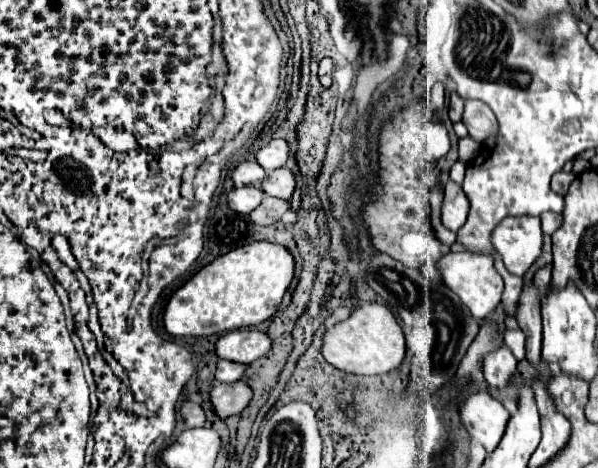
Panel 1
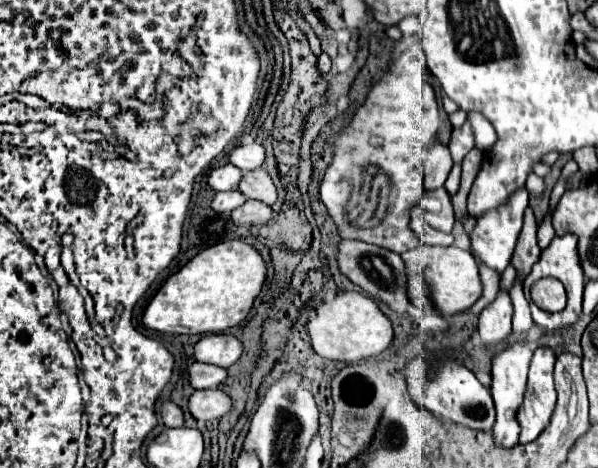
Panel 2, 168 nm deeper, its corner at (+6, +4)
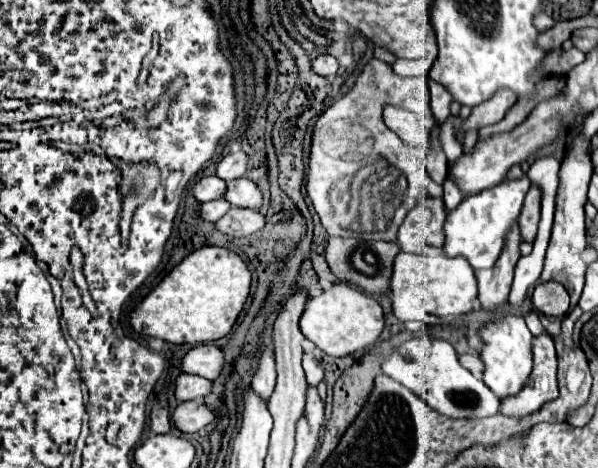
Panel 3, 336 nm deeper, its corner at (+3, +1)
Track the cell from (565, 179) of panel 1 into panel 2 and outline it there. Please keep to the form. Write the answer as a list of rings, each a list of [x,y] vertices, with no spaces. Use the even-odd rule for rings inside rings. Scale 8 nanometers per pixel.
[[[529,176],[525,186],[527,186],[529,196],[533,196],[533,198],[541,198],[541,196],[545,194],[545,190],[547,190],[545,180],[543,180],[543,178],[539,178],[539,176]]]

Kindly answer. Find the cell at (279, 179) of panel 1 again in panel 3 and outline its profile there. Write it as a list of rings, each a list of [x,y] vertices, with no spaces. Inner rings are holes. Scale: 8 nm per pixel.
[[[244,177],[228,183],[224,199],[234,207],[244,207],[244,209],[260,209],[262,205],[260,189],[250,179]]]

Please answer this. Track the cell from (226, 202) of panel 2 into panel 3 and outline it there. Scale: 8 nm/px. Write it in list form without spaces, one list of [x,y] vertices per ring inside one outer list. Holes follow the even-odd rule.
[[[224,199],[208,201],[208,203],[202,203],[202,205],[200,205],[200,217],[202,217],[204,221],[216,223],[228,209],[230,209],[230,205],[228,205],[228,201],[224,201]]]

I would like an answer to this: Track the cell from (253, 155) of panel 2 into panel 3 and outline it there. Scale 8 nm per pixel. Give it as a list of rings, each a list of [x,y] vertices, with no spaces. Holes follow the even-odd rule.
[[[234,151],[220,159],[220,163],[216,167],[216,177],[224,179],[224,181],[238,179],[246,173],[246,163],[248,163],[248,157],[242,151]]]

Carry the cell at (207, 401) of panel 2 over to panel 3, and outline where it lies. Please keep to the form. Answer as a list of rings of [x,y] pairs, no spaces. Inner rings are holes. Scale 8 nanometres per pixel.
[[[202,399],[178,403],[178,407],[174,409],[174,415],[172,415],[174,427],[188,435],[200,431],[202,427],[210,425],[212,421],[214,421],[214,413],[204,405]]]

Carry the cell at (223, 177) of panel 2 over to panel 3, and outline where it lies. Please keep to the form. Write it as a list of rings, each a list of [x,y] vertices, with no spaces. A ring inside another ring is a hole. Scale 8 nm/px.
[[[208,175],[208,177],[202,177],[202,179],[196,181],[192,193],[194,193],[196,201],[206,203],[206,201],[222,199],[224,197],[224,189],[226,189],[224,181],[220,181],[216,175]]]

